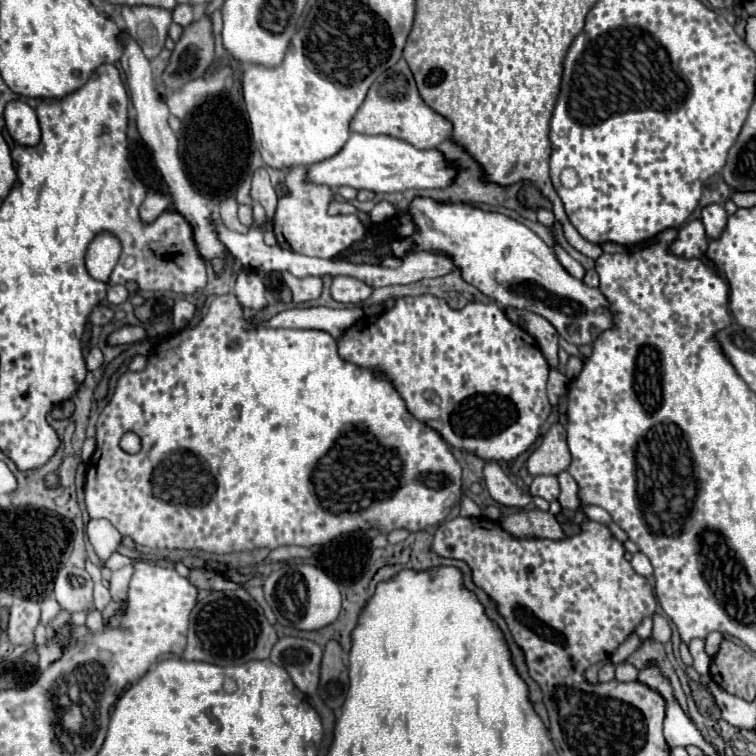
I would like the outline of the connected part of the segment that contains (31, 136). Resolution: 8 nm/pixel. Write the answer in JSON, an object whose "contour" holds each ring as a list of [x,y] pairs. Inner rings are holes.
{"contour":[[[14,100],[4,110],[4,120],[10,136],[24,146],[36,146],[40,142],[40,124],[34,108],[22,100]]]}

